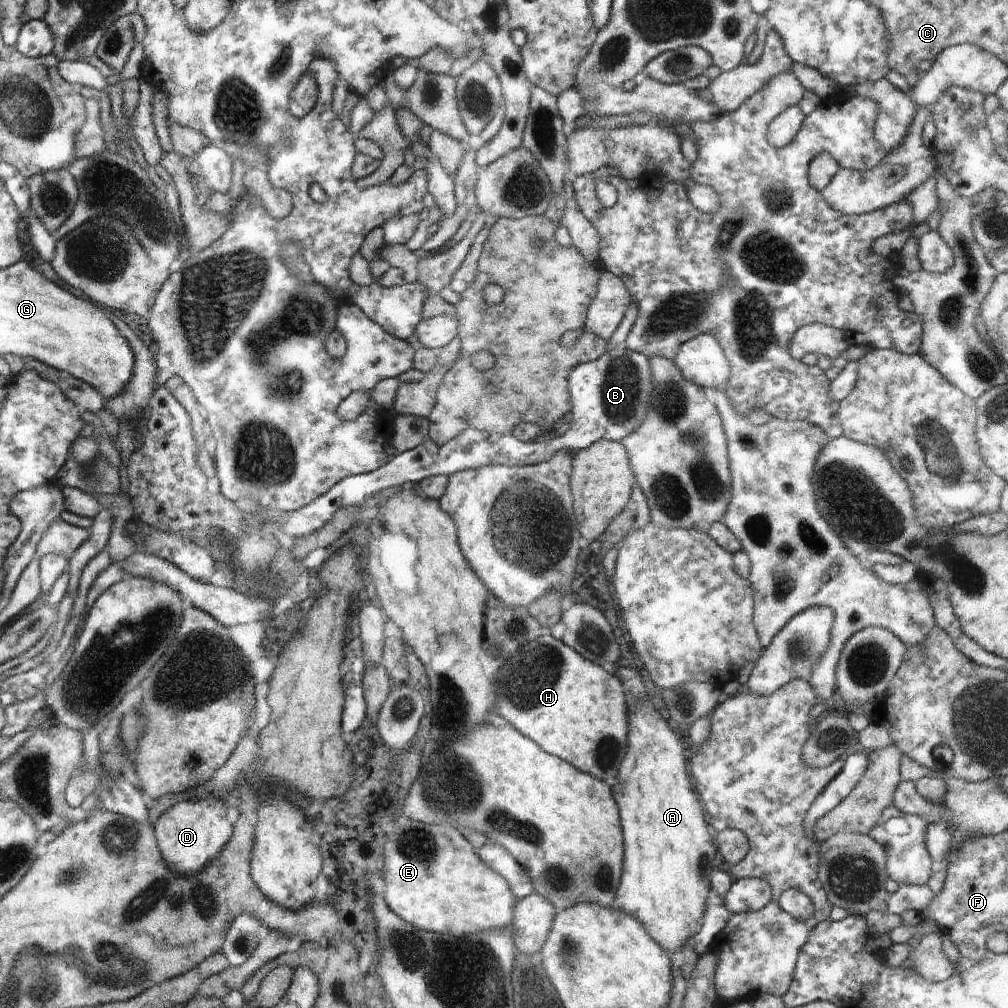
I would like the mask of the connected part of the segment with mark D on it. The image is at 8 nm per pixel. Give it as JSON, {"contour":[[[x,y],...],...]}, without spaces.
{"contour":[[[214,795],[202,800],[186,799],[164,811],[156,821],[157,839],[168,865],[174,864],[182,876],[188,877],[204,870],[221,854],[230,836],[233,836],[232,824],[224,814],[224,804],[218,802]]]}

